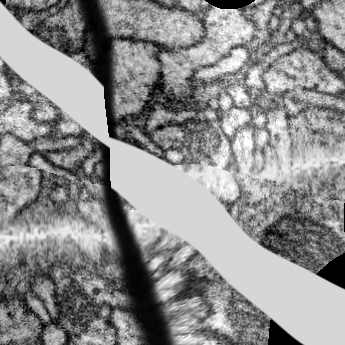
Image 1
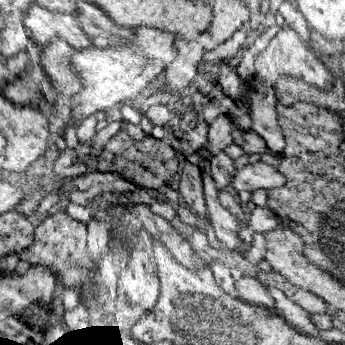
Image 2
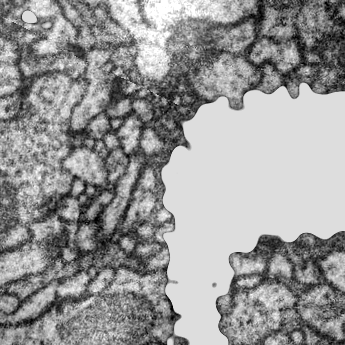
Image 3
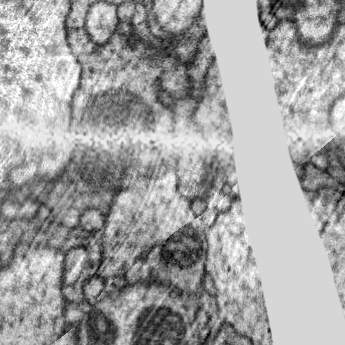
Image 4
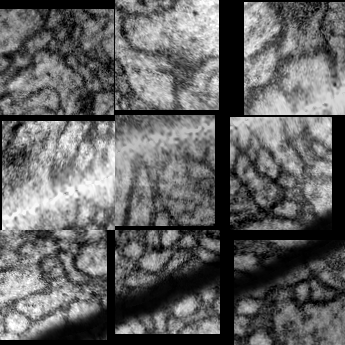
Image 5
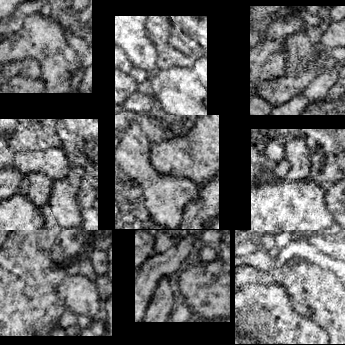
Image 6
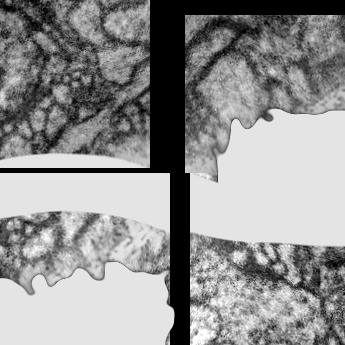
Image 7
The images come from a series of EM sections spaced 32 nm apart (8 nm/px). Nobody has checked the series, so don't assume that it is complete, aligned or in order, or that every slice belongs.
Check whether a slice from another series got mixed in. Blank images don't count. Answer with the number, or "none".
4

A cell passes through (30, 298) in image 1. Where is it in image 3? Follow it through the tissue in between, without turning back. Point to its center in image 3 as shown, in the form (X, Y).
(251, 282)

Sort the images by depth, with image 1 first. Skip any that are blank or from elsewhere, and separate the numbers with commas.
1, 2, 3, 5, 6, 7

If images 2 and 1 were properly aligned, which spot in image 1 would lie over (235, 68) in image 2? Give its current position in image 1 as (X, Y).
(241, 83)

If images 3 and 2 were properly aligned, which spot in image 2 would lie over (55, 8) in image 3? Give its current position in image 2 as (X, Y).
(274, 42)

